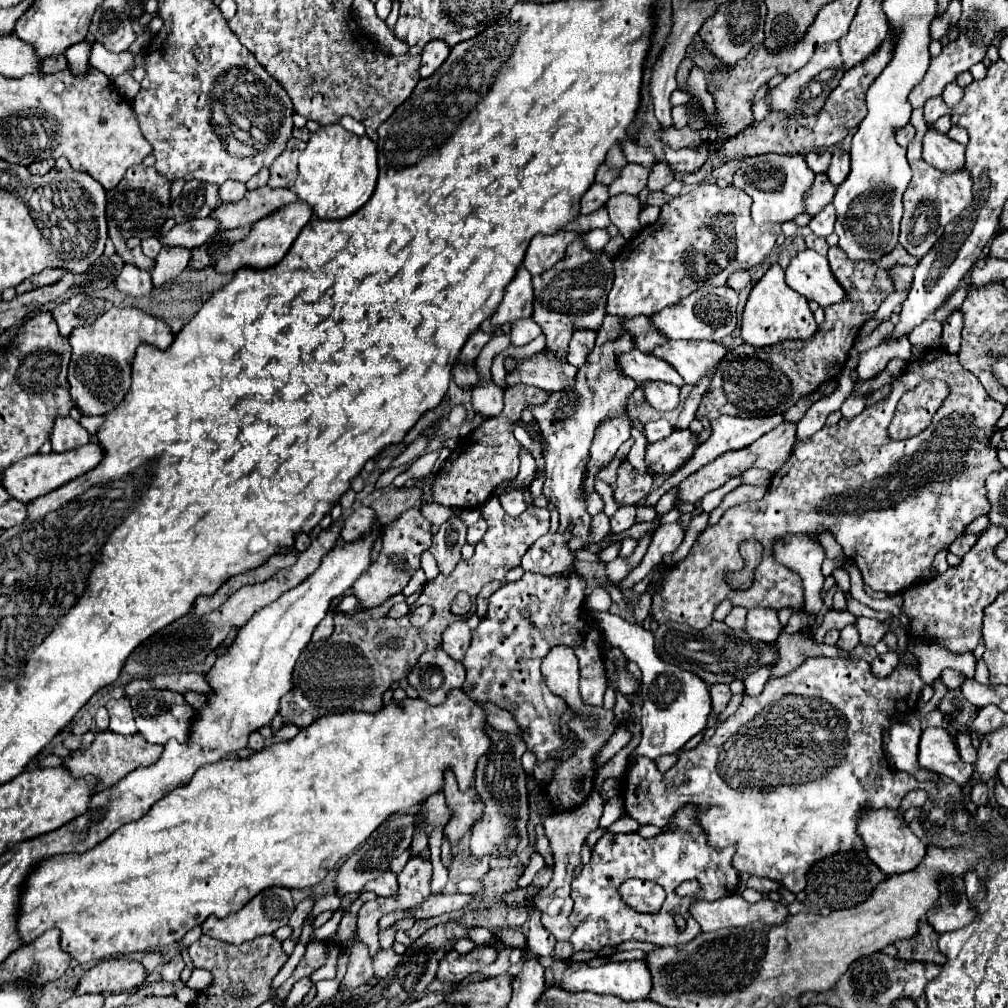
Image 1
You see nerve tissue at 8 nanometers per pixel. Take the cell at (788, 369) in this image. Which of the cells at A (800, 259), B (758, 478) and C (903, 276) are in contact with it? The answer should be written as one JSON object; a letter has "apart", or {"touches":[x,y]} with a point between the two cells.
{"A":{"touches":[838,282]},"B":"apart","C":{"touches":[892,278]}}

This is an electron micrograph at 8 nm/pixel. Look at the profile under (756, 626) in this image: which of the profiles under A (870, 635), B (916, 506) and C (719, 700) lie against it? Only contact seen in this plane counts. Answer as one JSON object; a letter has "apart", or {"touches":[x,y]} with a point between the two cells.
{"A":"apart","B":{"touches":[763,607]},"C":"apart"}

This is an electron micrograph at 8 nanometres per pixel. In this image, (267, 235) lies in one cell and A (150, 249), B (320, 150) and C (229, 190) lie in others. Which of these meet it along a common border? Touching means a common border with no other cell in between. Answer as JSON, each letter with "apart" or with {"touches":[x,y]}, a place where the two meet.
{"A":"apart","B":{"touches":[308,204]},"C":"apart"}

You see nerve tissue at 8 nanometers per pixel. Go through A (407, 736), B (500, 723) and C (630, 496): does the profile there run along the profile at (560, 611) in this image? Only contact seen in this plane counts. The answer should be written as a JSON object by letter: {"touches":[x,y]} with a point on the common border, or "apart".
{"A":{"touches":[472,697]},"B":{"touches":[509,711]},"C":"apart"}

